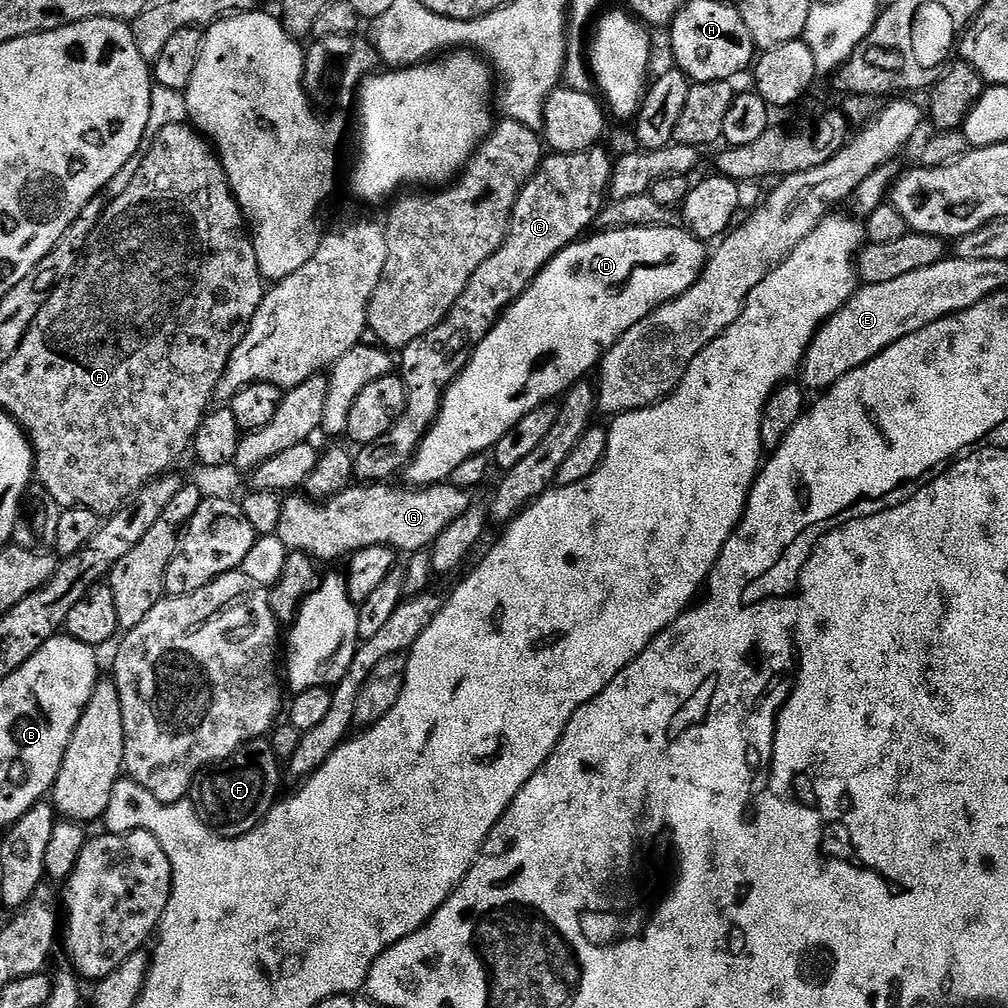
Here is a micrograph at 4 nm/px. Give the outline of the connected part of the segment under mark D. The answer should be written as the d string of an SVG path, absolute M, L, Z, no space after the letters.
M680 226L613 228L610 232L597 231L595 235L563 248L468 357L460 377L446 390L436 421L408 463L406 477L409 485L445 483L466 458L495 449L502 434L506 434L514 422L530 414L530 410L563 397L572 385L585 379L588 371L592 367L593 371L603 361L614 342L618 342L630 326L642 322L642 318L655 308L690 290L704 271L705 241Z

